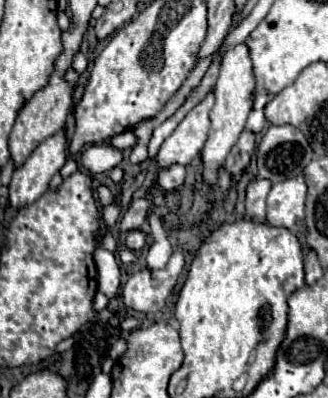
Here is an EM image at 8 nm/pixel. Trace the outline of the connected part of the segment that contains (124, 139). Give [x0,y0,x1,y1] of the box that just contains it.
[110,130,136,150]

